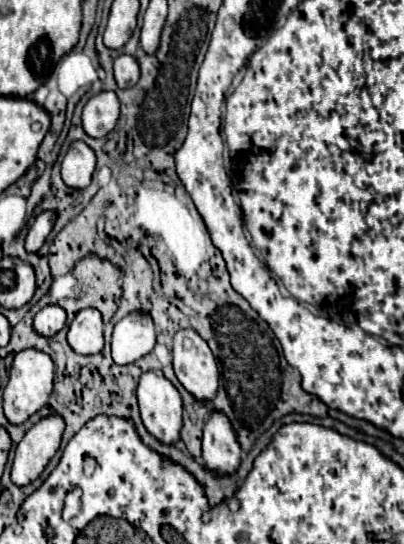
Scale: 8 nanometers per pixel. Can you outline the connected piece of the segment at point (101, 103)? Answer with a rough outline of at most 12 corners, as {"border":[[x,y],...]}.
{"border":[[104,91],[84,105],[82,127],[90,137],[114,129],[120,103]]}

